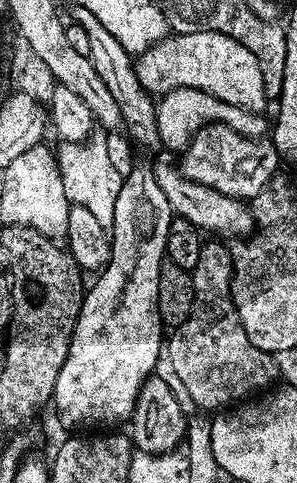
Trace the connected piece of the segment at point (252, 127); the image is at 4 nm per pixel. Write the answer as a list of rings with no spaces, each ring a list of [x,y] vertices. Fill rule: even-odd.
[[[177,88],[172,90],[161,97],[156,104],[156,126],[160,130],[161,147],[163,149],[171,148],[174,154],[181,153],[183,148],[190,145],[190,139],[200,129],[209,124],[223,124],[232,130],[236,130],[236,134],[244,134],[255,138],[265,137],[268,132],[266,118],[265,115],[249,112],[240,106],[232,106],[228,102],[220,102],[220,98],[195,88]]]

